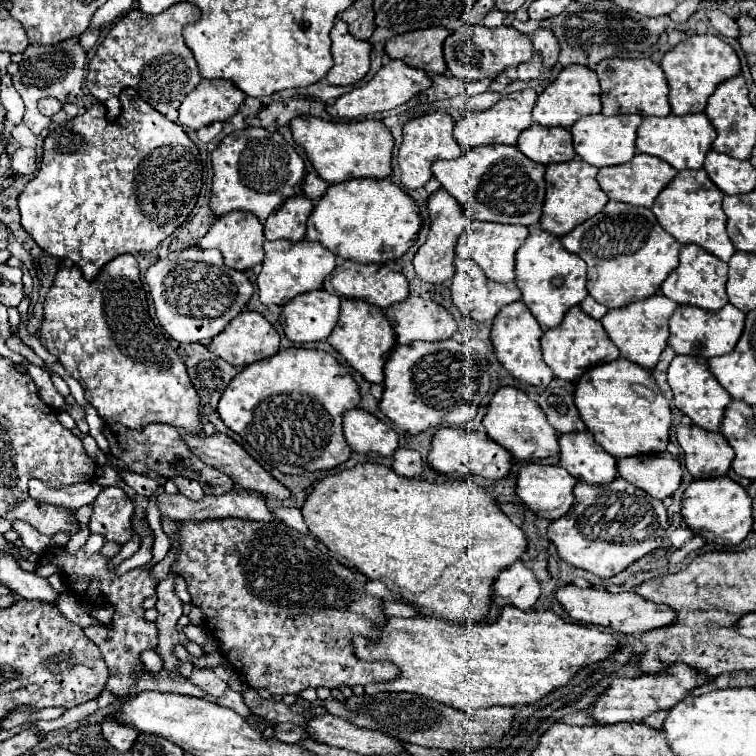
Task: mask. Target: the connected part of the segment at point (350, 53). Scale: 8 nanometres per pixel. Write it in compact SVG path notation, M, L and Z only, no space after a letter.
M337 20L331 30L333 40L333 68L327 72L327 80L335 86L349 86L359 82L369 72L371 44L357 40L349 34L347 24Z

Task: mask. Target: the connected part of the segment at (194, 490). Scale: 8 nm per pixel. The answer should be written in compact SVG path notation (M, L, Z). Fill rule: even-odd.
M177 476L177 478L173 478L173 482L177 484L179 492L181 492L183 496L187 496L189 500L201 500L201 498L205 498L205 492L203 492L203 488L197 484L197 480L189 480L189 478Z

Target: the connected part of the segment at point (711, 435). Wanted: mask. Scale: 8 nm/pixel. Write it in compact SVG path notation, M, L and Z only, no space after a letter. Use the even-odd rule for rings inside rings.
M679 424L677 442L685 452L685 466L693 478L725 476L735 456L721 432L709 432L695 424Z

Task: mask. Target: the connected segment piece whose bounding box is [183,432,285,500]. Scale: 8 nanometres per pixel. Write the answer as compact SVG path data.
M185 432L183 434L183 440L185 444L189 446L189 450L201 458L205 464L225 472L237 486L245 488L245 490L257 490L261 494L271 494L275 496L277 500L285 500L285 486L281 482L277 482L253 456L249 456L235 440L231 440L227 434L221 434L221 432L215 432L213 436L205 436L205 434L191 434L191 432Z

